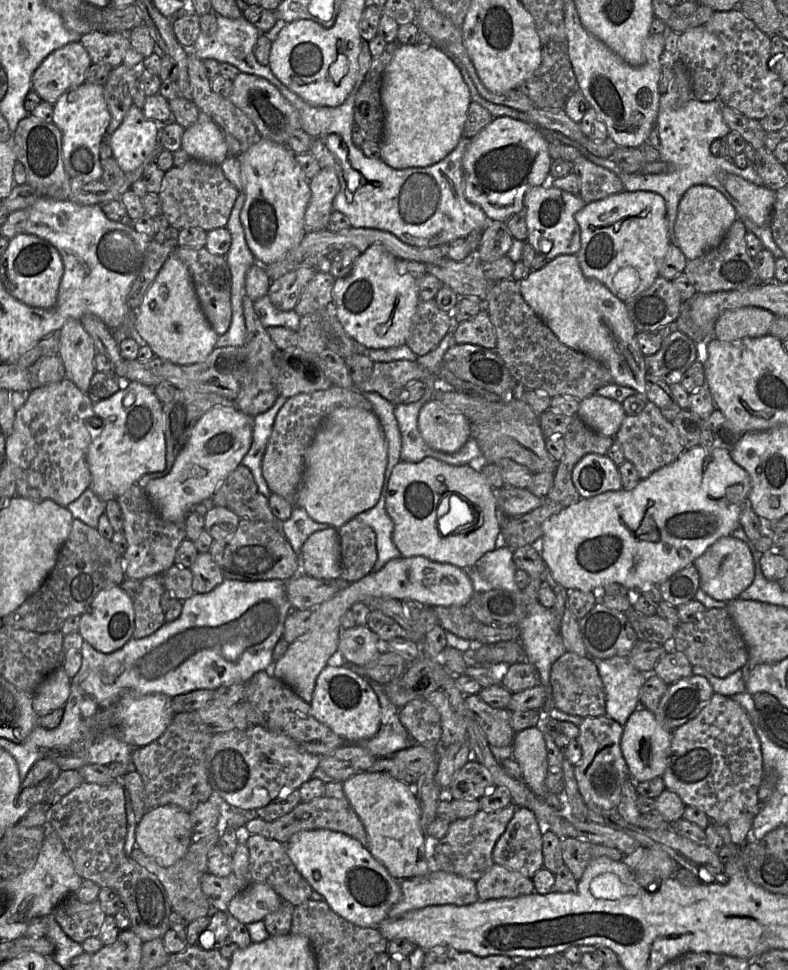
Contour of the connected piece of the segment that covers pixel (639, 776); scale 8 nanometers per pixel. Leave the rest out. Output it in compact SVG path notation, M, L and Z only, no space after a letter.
M638 707L628 718L623 727L621 750L628 765L630 777L635 782L662 777L667 766L672 732L665 729L655 714L645 708Z

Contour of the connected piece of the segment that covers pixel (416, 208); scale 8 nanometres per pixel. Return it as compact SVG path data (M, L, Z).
M362 39L357 80L345 102L336 107L313 106L305 102L292 90L287 91L277 82L280 92L297 109L302 130L312 137L309 153L317 159L321 168L331 167L337 174L340 190L333 200L333 210L345 214L352 228L372 228L387 231L402 242L416 247L440 246L459 238L466 238L475 229L485 228L490 222L489 218L479 206L470 203L464 195L462 160L470 143L469 138L462 137L456 147L444 159L433 165L406 169L394 169L381 158L369 158L364 155L360 147L353 143L352 128L355 125L355 99L371 62L372 55L369 42Z

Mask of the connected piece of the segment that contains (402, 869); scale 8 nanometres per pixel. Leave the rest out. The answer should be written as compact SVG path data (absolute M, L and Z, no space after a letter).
M364 771L353 775L342 782L344 795L362 821L368 836L367 849L380 862L389 874L398 880L424 876L435 870L434 846L437 841L427 837L420 825L420 808L415 796L415 790L401 781L395 780L387 774Z

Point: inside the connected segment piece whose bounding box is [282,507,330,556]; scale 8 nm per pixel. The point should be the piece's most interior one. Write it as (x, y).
(297, 529)

